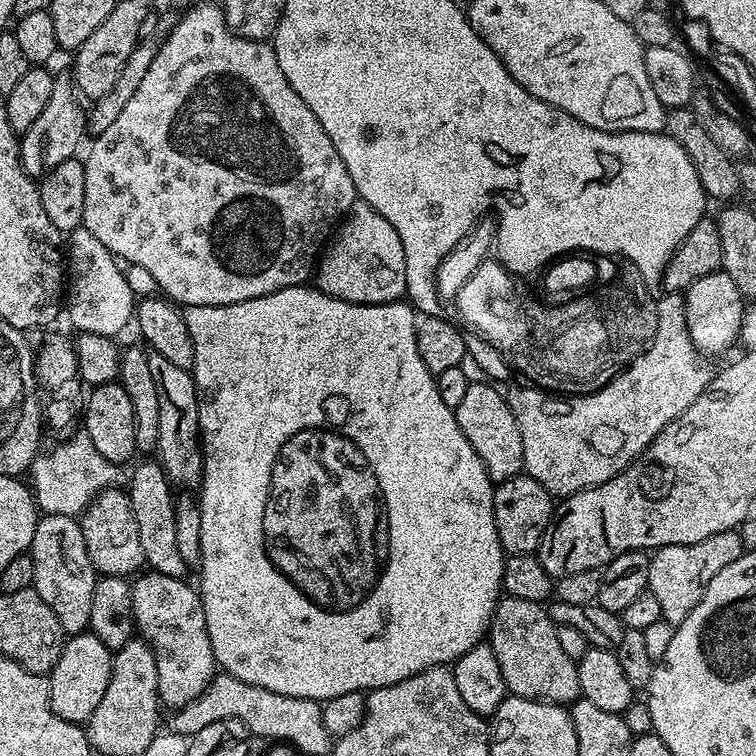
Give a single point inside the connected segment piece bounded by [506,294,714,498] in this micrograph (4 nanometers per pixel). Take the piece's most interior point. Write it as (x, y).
(570, 443)

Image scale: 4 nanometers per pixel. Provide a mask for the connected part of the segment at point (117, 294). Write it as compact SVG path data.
M78 227L66 236L66 316L76 327L77 333L89 332L90 334L102 334L113 338L119 337L119 332L133 319L136 311L138 298L130 290L130 285L126 283L124 268L118 263L115 256L90 230Z

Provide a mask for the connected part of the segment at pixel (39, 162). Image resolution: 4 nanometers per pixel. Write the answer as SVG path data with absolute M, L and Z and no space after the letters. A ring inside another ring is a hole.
M57 75L54 79L54 90L42 115L19 137L20 161L26 174L33 178L42 178L54 166L73 159L86 137L86 108L76 91L75 83L67 75Z

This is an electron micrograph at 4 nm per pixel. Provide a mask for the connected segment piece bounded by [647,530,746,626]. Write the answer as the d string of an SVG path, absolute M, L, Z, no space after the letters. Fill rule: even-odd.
M736 530L702 538L702 542L675 544L655 549L648 562L650 574L647 591L652 592L654 598L658 598L658 607L662 610L660 619L674 626L686 622L690 610L698 606L706 586L710 586L710 582L714 582L718 573L726 570L726 566L730 566L730 562L743 556L745 551L740 533Z

